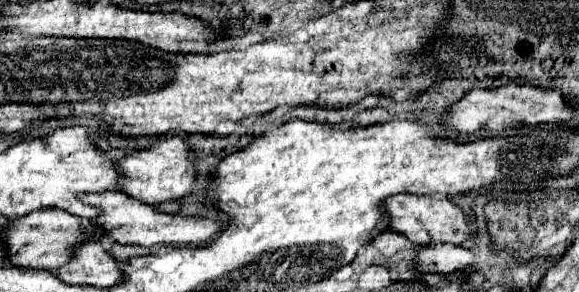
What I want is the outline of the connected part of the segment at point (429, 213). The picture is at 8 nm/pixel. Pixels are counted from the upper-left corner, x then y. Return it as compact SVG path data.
M400 194L384 200L384 214L390 218L390 230L406 236L418 246L428 244L462 244L468 238L468 222L464 212L446 196L412 196Z

